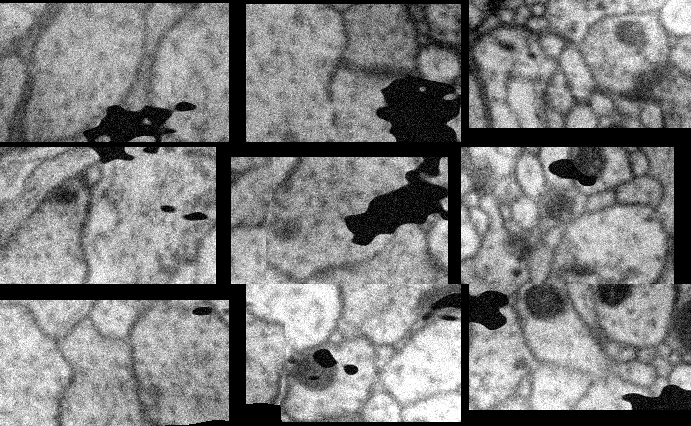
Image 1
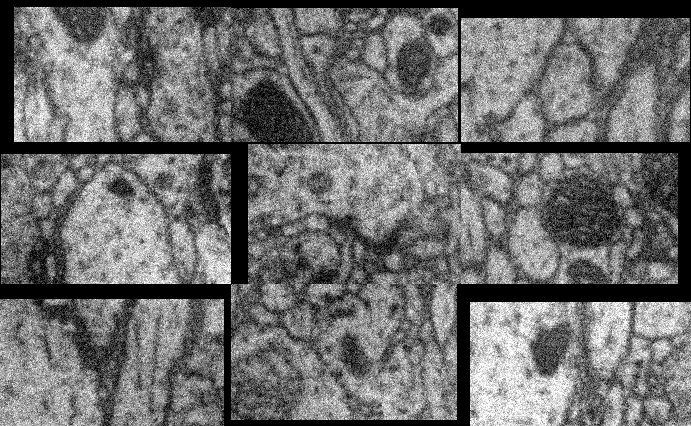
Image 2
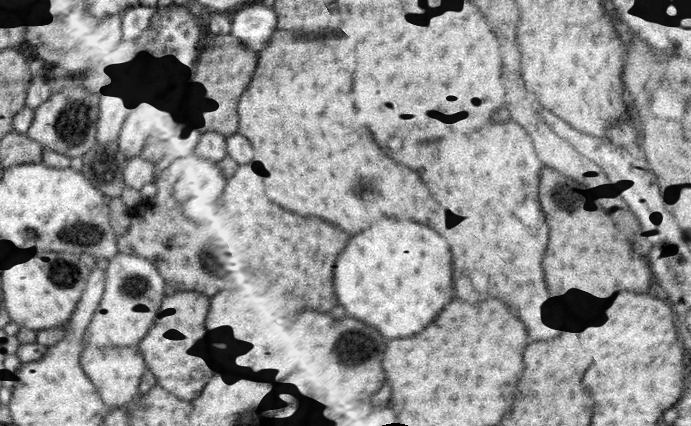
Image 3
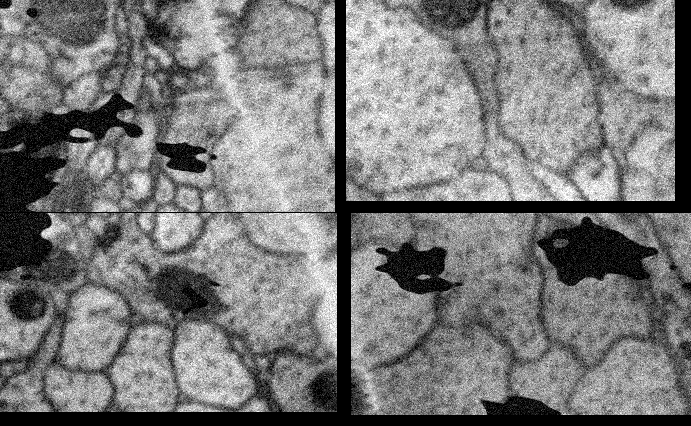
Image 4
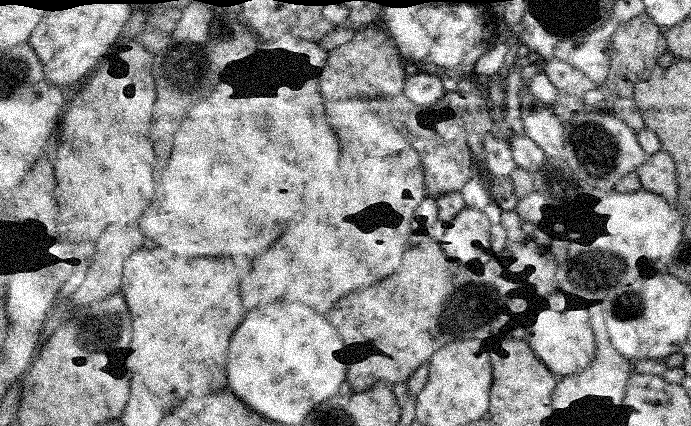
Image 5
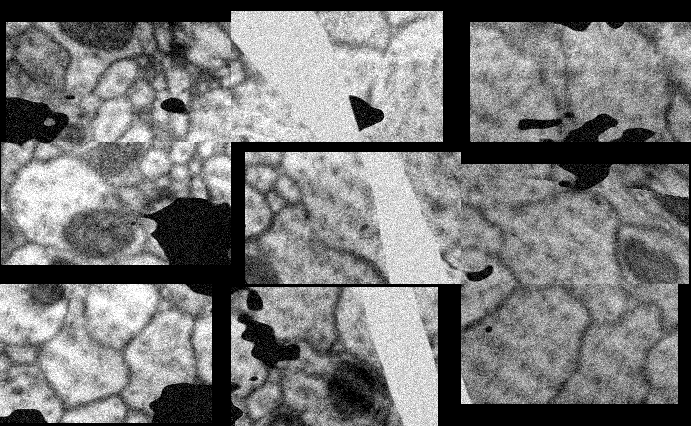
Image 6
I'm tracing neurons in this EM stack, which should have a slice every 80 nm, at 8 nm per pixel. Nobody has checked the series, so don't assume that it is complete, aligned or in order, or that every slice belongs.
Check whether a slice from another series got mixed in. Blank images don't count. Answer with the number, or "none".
2

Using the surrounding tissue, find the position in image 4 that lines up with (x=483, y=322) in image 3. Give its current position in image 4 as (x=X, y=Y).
(x=465, y=351)

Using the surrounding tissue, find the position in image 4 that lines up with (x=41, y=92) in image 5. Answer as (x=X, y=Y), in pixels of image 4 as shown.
(x=598, y=0)

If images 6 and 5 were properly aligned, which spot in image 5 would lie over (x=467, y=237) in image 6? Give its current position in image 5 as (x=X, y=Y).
(x=269, y=283)

